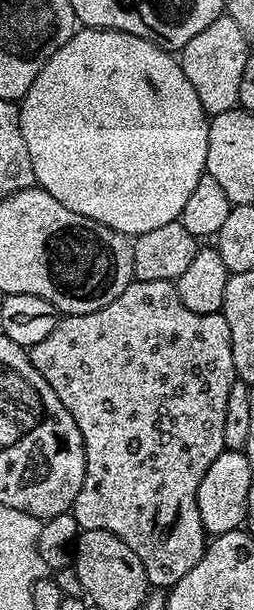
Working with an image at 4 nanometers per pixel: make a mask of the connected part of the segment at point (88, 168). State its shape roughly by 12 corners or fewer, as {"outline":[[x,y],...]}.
{"outline":[[82,26],[19,100],[36,186],[178,222],[209,119],[180,62]]}

